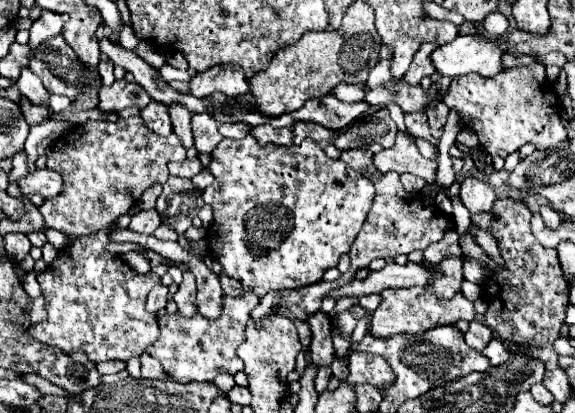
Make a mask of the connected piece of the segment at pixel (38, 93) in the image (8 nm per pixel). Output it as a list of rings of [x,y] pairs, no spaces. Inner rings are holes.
[[[28,68],[22,70],[22,74],[20,74],[16,86],[18,86],[20,92],[22,92],[32,104],[36,104],[36,106],[44,104],[44,102],[48,100],[48,96],[50,96],[48,90],[44,88],[44,84],[40,84],[40,78],[38,78],[36,74],[32,74]]]

